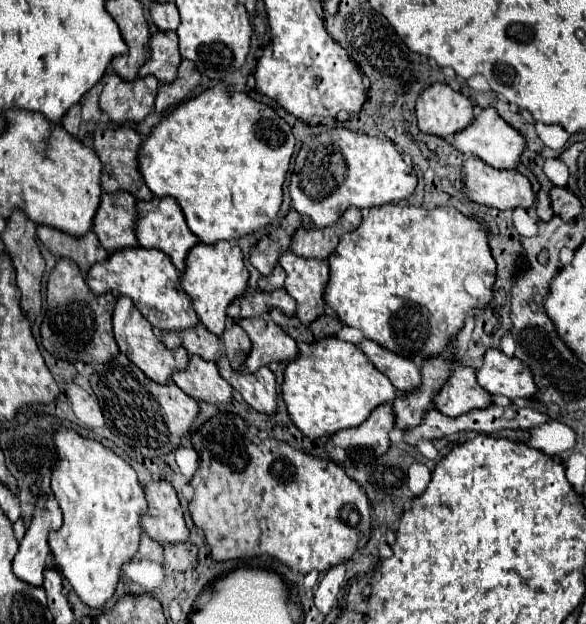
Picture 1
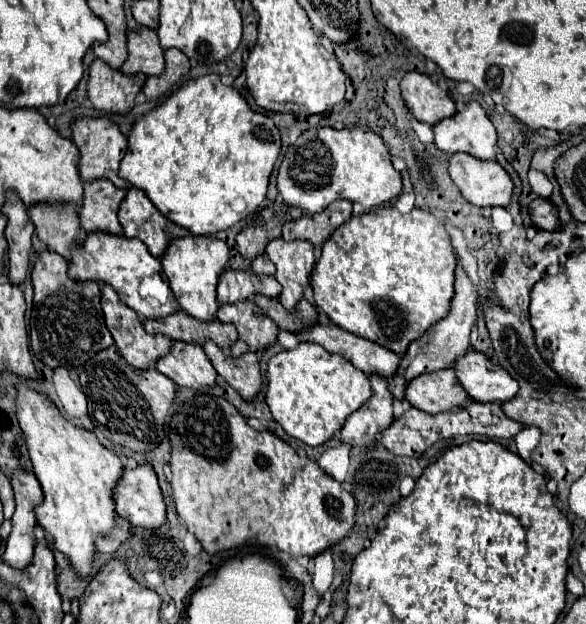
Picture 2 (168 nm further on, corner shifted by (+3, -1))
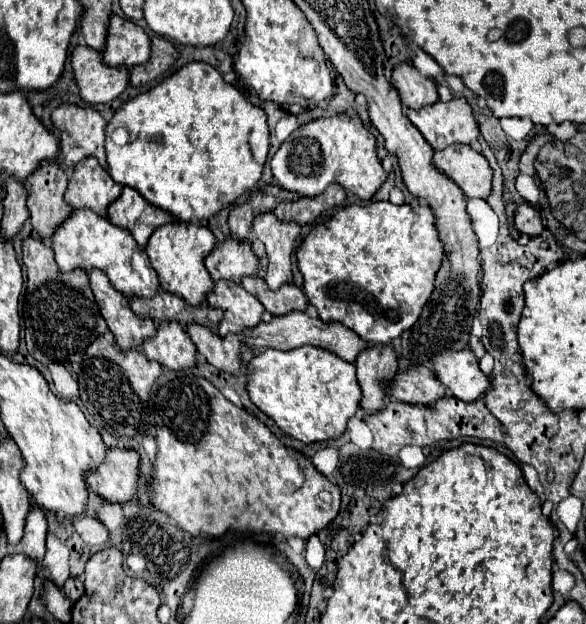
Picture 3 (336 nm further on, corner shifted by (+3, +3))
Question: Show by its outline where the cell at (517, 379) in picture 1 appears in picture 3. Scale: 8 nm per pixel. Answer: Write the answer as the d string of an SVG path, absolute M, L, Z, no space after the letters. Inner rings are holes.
M448 350L432 358L432 372L452 396L472 402L490 390L490 380L480 372L472 350Z

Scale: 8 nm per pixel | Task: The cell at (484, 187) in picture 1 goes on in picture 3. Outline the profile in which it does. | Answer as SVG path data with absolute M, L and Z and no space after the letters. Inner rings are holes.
M452 144L434 152L432 164L454 180L466 198L486 198L492 190L492 170L486 158L470 146Z

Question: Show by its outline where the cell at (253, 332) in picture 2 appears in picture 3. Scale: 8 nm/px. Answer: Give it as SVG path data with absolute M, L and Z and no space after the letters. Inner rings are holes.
M222 280L220 284L214 284L206 300L212 308L224 310L224 318L218 324L220 336L226 336L228 332L240 334L244 328L252 328L262 320L264 306L238 282Z

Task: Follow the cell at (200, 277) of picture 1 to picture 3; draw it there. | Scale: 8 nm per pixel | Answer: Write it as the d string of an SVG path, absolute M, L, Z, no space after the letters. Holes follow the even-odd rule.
M174 222L156 228L144 252L148 254L150 264L158 274L160 286L166 292L182 296L188 304L198 306L200 302L206 300L206 294L214 288L214 280L204 266L204 258L212 252L214 246L216 246L216 238L208 228L190 222Z

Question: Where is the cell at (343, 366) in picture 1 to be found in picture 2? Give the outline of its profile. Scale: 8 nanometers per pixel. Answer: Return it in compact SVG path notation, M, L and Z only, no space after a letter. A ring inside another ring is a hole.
M302 342L294 350L284 350L268 362L268 390L266 402L274 420L292 438L302 440L308 446L320 446L328 442L346 422L372 396L368 374L352 368L352 364L326 348Z

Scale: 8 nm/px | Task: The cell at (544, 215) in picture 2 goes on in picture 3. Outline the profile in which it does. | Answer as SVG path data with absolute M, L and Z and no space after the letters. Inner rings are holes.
M520 204L514 212L514 226L520 234L526 234L526 236L540 236L544 226L542 226L542 220L540 220L540 212L532 206L532 204Z

